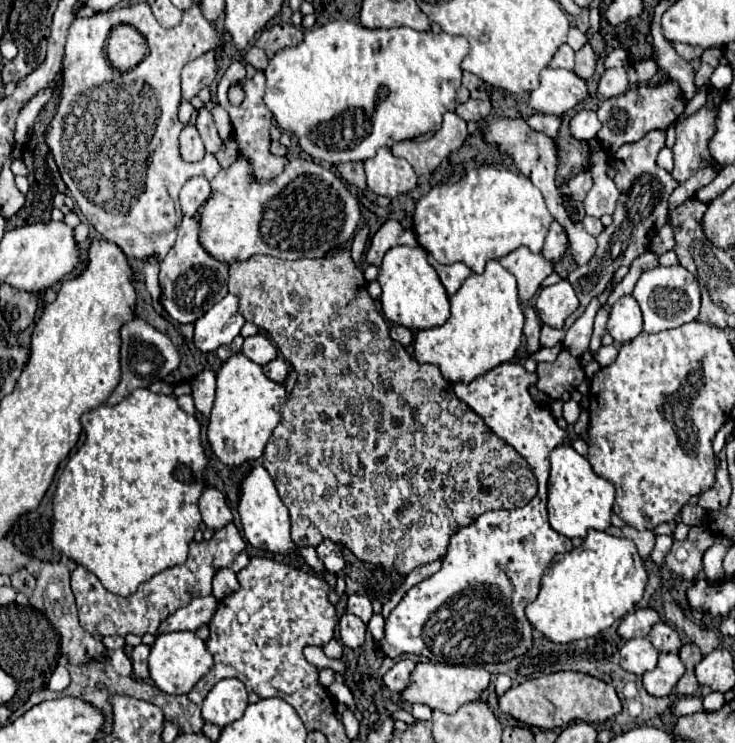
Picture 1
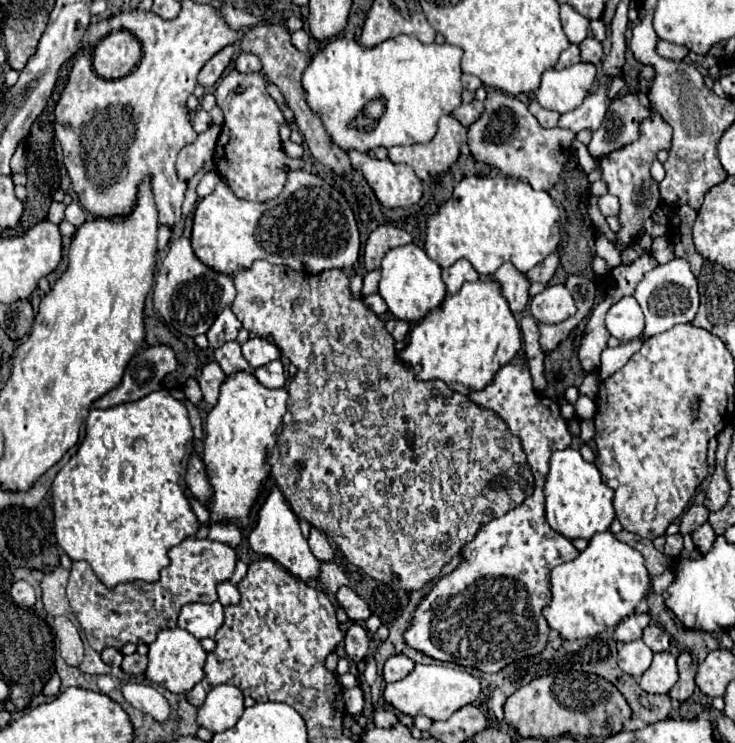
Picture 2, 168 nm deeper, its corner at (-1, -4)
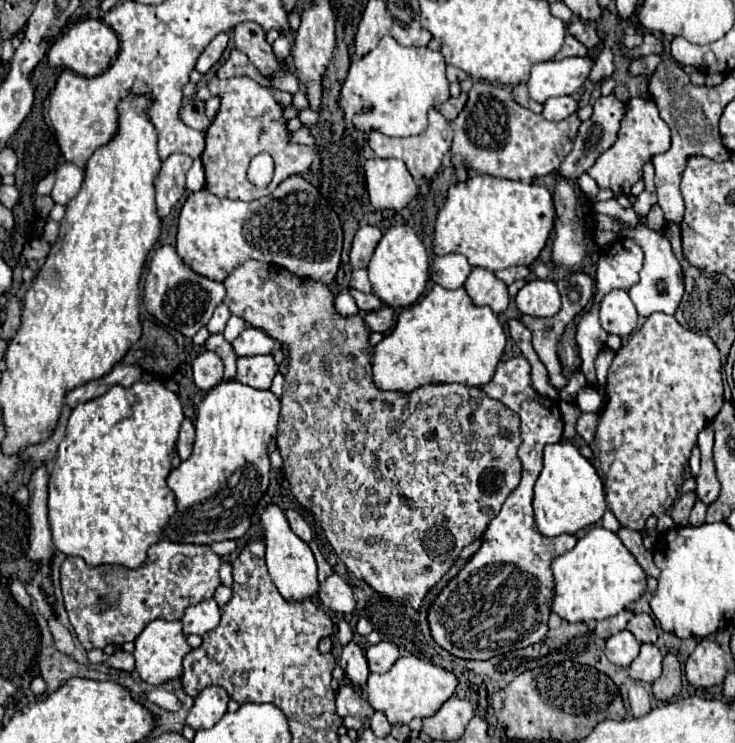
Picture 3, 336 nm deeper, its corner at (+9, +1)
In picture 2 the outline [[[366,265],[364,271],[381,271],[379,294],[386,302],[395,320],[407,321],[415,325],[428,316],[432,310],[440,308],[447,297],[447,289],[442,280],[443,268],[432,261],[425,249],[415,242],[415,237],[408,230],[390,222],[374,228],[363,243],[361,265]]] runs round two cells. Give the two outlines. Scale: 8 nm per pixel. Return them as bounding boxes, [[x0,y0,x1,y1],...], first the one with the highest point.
[[361,222,415,272],[379,243,447,325]]

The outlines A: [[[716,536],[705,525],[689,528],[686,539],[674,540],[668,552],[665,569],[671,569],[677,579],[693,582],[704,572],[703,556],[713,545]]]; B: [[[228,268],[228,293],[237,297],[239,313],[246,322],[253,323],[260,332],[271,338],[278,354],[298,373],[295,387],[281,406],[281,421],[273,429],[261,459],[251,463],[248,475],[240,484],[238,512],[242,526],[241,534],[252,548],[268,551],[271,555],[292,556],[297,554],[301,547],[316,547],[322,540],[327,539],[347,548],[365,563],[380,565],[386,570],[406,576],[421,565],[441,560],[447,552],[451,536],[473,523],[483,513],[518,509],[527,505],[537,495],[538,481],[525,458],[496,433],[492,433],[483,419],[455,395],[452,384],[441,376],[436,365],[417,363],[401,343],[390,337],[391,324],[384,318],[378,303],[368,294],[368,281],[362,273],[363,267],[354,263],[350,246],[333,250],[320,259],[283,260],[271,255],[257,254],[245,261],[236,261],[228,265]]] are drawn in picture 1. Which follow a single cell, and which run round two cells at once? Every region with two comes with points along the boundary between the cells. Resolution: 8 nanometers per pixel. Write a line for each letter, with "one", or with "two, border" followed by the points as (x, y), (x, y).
A: one
B: two, border (259, 461), (272, 479), (278, 497), (289, 513), (290, 537), (298, 549)

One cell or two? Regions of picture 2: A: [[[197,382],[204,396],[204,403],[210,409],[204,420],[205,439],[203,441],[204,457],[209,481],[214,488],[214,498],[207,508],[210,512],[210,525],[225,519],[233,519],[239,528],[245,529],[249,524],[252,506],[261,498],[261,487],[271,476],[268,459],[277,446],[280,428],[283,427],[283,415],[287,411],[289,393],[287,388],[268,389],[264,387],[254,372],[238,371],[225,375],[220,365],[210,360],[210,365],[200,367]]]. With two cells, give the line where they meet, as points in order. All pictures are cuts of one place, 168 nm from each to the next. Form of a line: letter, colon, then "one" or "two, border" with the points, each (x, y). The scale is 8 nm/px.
A: two, border (226, 376), (219, 386), (217, 401), (210, 409)

